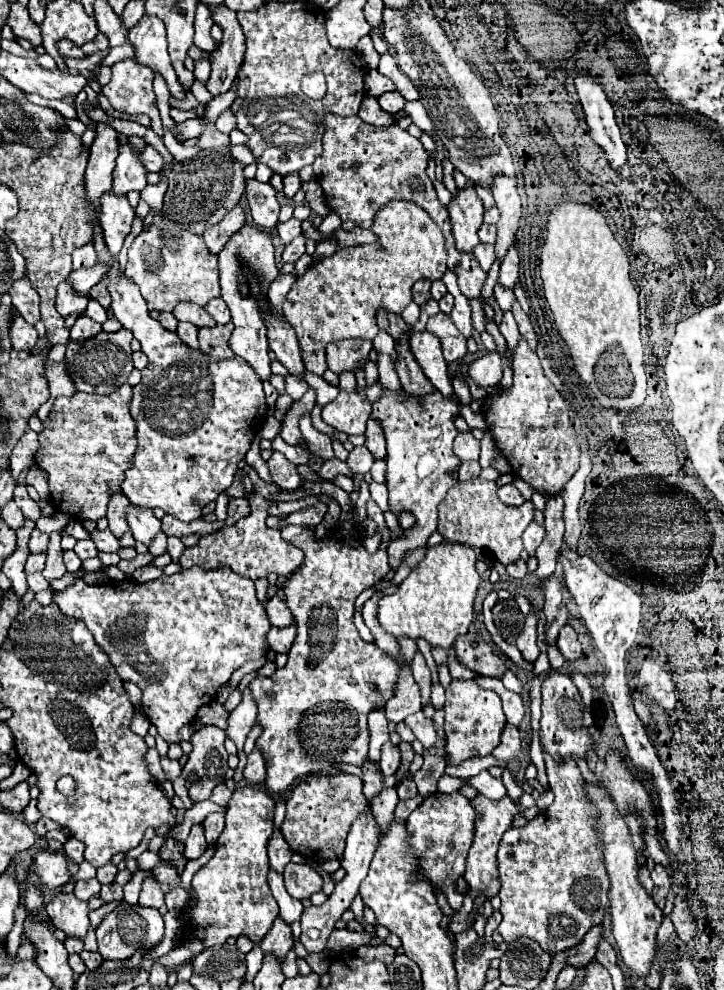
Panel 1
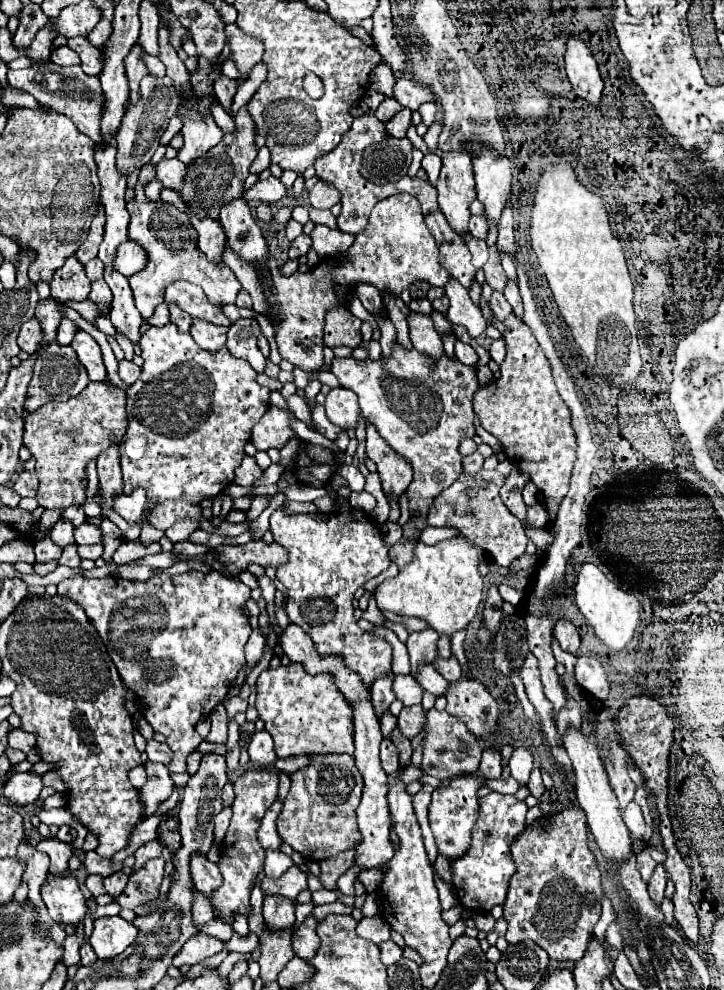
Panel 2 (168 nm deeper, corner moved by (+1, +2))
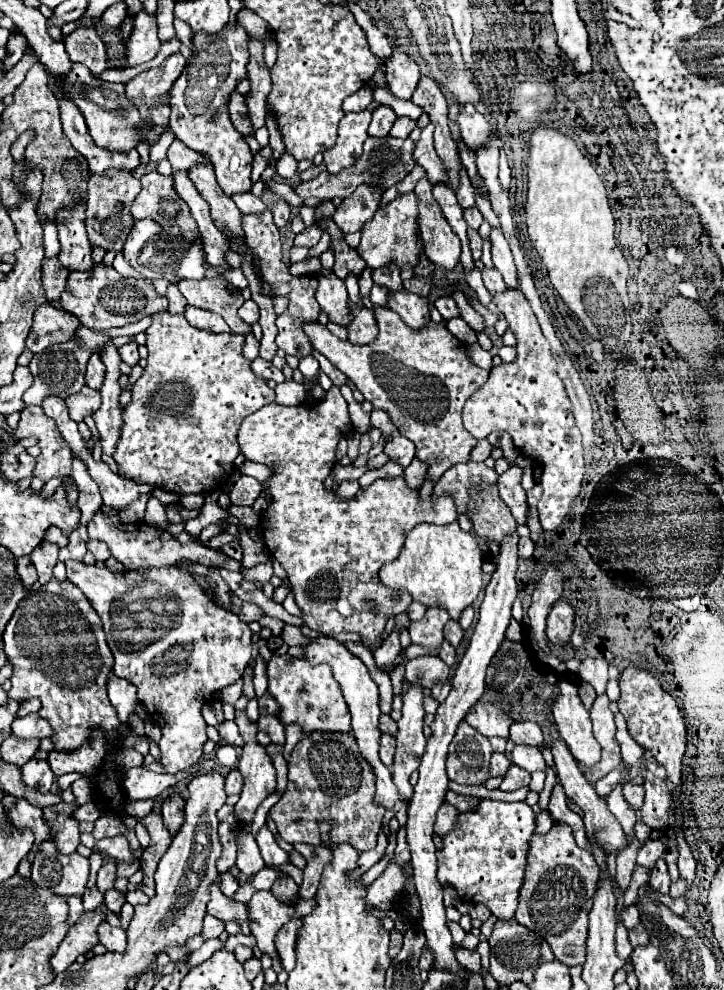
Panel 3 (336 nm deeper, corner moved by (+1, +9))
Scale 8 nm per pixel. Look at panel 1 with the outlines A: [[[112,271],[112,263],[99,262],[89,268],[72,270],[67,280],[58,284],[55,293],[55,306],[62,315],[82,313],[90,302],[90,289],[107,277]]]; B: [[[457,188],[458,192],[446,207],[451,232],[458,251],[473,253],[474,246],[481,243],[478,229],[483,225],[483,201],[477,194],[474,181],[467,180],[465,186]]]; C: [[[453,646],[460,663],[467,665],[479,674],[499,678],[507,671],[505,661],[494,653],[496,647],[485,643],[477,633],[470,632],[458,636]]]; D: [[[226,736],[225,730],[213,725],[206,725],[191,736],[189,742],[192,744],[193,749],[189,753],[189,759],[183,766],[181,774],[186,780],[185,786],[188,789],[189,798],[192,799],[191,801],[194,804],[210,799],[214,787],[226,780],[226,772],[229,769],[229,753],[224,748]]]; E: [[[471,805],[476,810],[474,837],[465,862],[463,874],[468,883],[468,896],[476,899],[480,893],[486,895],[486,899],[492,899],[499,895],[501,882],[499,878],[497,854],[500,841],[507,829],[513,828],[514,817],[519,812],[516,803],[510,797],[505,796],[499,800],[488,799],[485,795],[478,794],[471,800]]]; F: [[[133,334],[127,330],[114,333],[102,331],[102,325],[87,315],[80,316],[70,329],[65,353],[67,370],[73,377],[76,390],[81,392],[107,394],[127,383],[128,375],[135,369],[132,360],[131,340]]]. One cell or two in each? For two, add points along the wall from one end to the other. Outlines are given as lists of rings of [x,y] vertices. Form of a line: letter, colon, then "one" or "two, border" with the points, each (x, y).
A: two, border (67, 279), (79, 292), (88, 294)
B: one
C: one
D: one
E: one
F: two, border (102, 331), (88, 340), (69, 340)

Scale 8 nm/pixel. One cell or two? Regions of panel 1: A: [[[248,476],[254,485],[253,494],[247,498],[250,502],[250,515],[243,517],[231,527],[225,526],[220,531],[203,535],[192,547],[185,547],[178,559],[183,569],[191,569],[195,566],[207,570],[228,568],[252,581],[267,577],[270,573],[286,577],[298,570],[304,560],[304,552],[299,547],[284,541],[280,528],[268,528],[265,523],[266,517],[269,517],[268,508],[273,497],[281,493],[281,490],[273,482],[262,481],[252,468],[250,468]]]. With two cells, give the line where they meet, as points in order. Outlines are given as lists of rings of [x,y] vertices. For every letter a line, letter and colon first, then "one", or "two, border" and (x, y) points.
A: one

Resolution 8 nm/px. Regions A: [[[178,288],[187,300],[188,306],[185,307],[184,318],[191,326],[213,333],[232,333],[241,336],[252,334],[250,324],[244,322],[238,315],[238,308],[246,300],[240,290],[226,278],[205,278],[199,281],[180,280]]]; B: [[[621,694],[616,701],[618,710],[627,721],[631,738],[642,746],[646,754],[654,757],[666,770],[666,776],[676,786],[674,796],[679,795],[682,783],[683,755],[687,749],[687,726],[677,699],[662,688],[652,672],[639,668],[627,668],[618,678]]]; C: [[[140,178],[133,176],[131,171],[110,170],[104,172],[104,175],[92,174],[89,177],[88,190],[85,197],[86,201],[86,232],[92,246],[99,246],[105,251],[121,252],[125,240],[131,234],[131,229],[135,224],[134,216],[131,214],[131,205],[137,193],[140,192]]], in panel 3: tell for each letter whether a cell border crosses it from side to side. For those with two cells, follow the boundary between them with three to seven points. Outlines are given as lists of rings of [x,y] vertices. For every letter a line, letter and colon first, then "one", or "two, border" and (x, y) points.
A: two, border (188, 305), (213, 311), (222, 318), (231, 332)
B: one
C: one

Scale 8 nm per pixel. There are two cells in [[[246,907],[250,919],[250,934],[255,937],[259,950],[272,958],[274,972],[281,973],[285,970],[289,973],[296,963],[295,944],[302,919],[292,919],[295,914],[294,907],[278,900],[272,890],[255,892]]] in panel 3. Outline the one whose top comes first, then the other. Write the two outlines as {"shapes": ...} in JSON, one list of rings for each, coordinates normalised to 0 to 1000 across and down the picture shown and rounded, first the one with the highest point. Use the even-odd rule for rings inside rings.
{"shapes":[[[[376,899],[352,901],[340,916],[345,928],[345,943],[352,946],[362,964],[376,968],[377,981],[388,983],[391,978],[380,958],[381,944],[388,935],[403,928],[406,916],[384,909]]],[[[402,928],[388,935],[381,944],[381,962],[387,966],[391,980],[405,980],[409,973],[407,954],[410,941],[416,937],[417,928]]]]}

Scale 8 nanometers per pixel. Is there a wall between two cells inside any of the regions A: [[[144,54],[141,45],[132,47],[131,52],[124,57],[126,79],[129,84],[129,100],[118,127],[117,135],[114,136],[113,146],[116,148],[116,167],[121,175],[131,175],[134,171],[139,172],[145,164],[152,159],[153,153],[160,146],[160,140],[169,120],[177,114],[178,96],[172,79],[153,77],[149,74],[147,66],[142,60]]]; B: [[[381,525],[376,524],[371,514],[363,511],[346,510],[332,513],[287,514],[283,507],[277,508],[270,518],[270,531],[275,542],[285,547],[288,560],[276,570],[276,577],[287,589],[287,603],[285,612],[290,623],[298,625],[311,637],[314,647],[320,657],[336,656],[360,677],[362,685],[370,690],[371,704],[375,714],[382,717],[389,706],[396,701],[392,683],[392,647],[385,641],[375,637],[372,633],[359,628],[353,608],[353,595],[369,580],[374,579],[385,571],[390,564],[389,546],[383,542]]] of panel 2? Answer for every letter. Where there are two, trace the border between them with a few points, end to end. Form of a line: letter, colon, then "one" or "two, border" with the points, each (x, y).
A: two, border (148, 74), (139, 82), (139, 98), (135, 103), (128, 105)
B: two, border (391, 673), (380, 676), (369, 689)

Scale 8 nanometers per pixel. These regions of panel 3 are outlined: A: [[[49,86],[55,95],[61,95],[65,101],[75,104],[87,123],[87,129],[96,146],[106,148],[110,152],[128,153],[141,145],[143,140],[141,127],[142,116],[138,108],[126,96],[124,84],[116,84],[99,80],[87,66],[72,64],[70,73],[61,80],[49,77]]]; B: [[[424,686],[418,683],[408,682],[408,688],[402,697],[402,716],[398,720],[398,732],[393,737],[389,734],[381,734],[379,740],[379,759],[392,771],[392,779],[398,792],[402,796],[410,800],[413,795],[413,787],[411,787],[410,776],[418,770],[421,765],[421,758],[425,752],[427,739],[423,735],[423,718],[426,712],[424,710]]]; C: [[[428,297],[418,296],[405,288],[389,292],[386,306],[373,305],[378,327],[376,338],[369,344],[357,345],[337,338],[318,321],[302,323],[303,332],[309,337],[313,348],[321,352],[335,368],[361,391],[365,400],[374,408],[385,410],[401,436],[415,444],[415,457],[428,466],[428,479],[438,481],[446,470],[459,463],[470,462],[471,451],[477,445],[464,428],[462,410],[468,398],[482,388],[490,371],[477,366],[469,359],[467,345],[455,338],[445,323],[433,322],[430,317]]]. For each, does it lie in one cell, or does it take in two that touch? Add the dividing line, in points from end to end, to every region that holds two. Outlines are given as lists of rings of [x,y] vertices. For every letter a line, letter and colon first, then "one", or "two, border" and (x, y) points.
A: one
B: two, border (394, 736), (395, 750), (391, 769)
C: two, border (385, 307), (392, 309), (414, 329), (422, 327), (430, 321)

